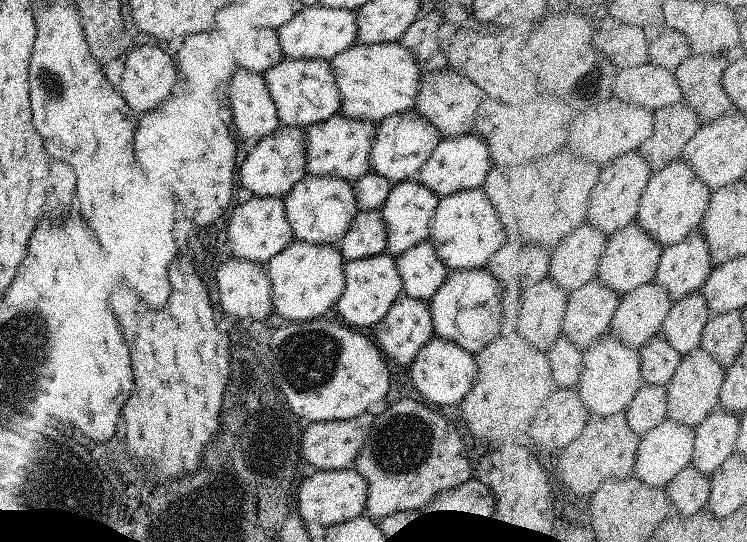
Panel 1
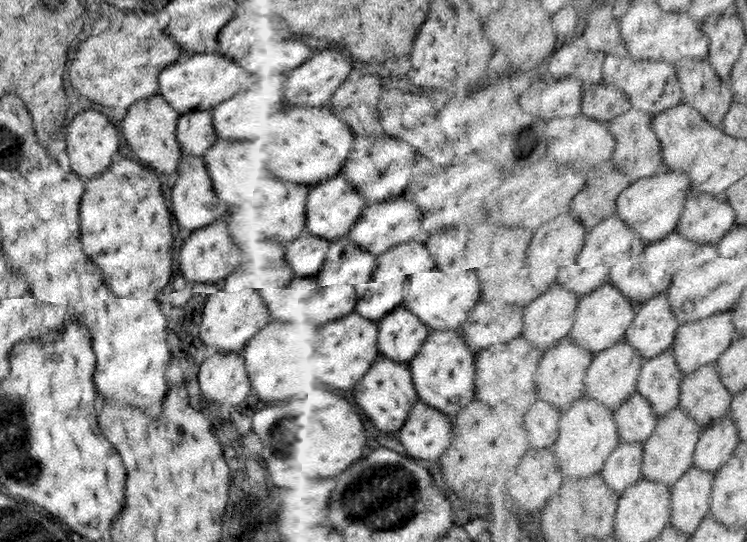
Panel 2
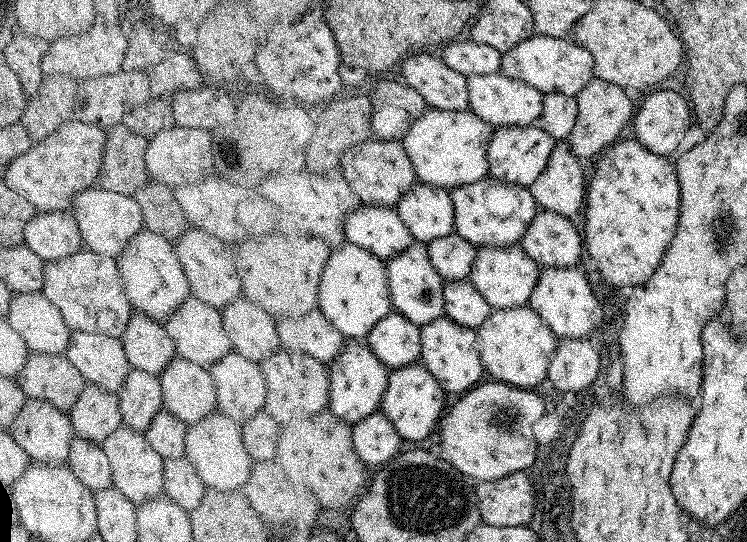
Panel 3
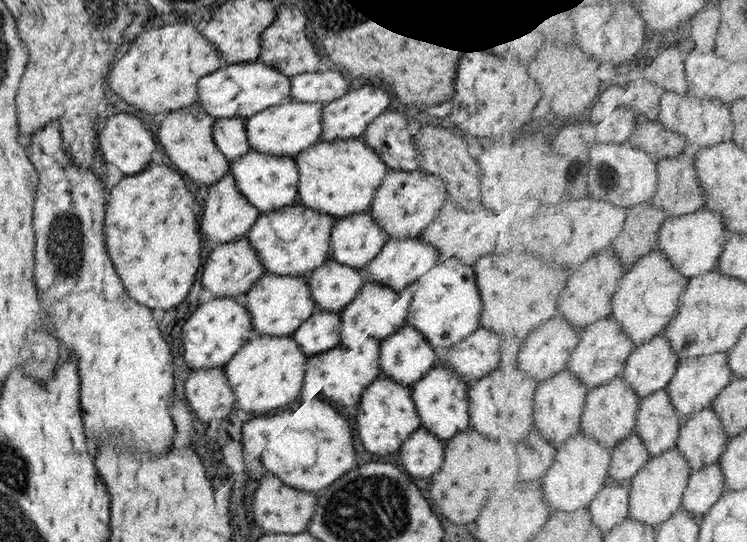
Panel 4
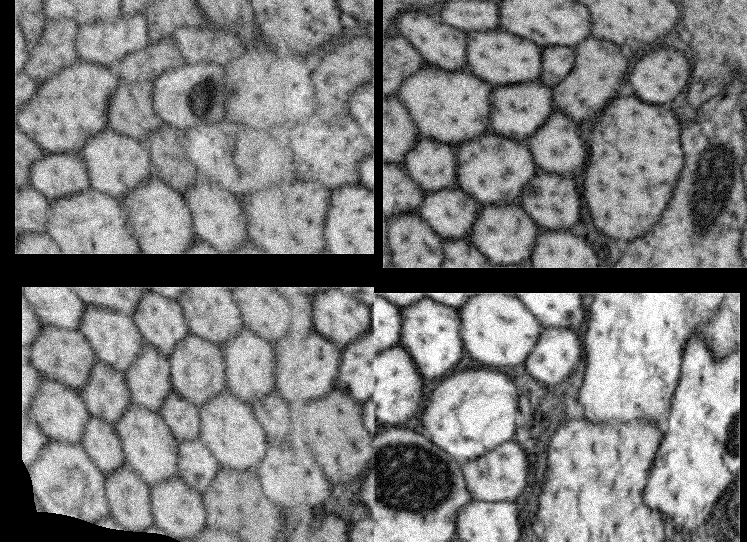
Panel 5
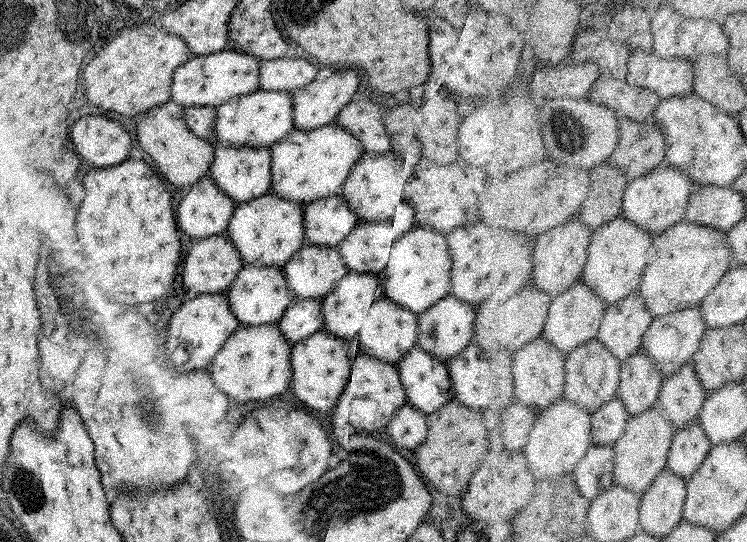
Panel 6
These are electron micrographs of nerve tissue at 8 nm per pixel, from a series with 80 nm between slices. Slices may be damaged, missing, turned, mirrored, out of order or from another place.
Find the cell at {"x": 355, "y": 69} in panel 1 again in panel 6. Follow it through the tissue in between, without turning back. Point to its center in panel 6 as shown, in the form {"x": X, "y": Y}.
{"x": 307, "y": 165}

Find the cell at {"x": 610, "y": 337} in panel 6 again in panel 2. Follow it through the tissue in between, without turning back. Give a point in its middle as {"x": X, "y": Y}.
{"x": 656, "y": 330}

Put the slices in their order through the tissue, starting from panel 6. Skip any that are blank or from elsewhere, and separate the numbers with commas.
6, 5, 4, 3, 2, 1

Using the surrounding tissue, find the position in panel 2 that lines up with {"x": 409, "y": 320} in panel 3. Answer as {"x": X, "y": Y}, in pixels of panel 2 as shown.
{"x": 384, "y": 320}

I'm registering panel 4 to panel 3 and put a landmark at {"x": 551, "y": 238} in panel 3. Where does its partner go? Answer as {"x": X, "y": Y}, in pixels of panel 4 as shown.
{"x": 239, "y": 258}

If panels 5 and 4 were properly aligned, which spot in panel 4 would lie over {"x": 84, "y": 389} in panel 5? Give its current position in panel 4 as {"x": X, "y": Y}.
{"x": 718, "y": 442}

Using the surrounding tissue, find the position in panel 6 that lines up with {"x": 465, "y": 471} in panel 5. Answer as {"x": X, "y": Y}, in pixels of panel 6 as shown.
{"x": 293, "y": 501}

